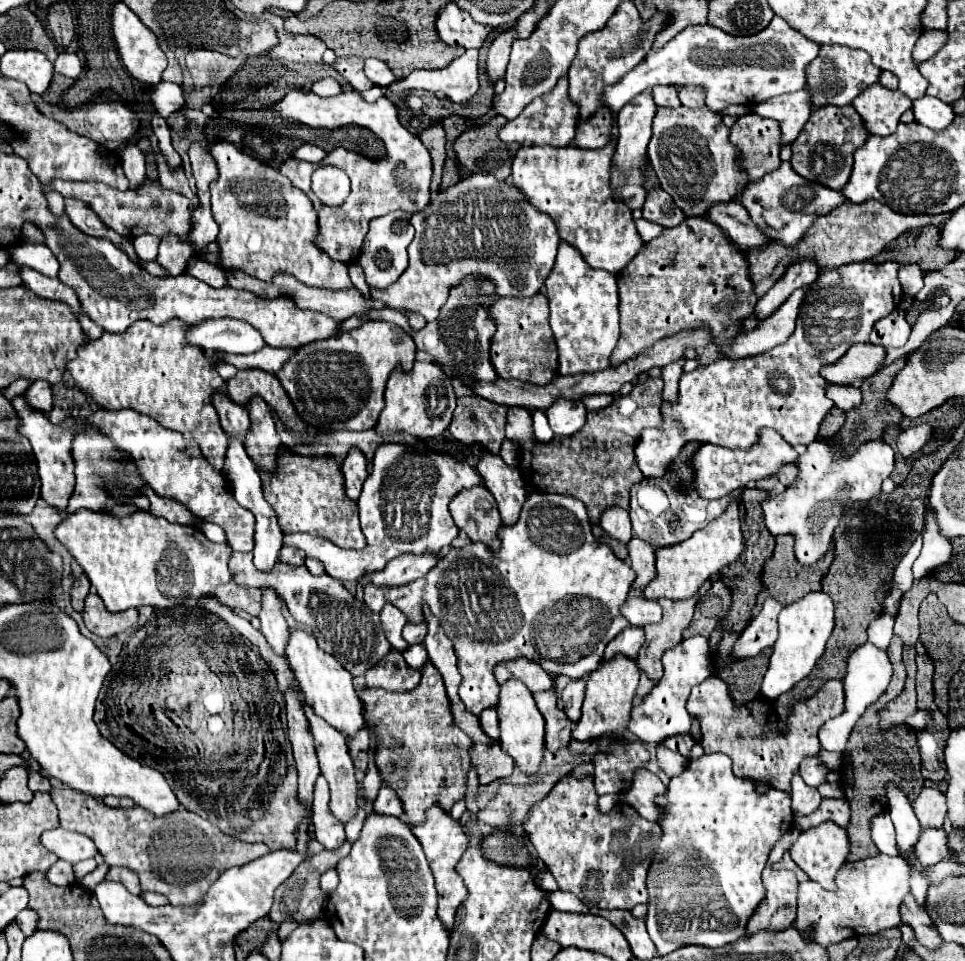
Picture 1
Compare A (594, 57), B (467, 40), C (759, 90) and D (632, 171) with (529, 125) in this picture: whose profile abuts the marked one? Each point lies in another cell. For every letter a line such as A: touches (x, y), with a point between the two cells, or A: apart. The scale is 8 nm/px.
A: touches (572, 99)
B: apart
C: touches (574, 133)
D: apart

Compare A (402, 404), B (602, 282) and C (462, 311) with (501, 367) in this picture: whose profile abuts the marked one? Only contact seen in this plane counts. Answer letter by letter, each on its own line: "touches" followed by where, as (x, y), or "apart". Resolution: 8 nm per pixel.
A: apart
B: touches (552, 331)
C: touches (492, 338)

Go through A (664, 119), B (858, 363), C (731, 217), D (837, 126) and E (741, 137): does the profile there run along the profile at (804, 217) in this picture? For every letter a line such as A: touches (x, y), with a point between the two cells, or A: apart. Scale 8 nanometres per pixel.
A: touches (743, 190)
B: apart
C: touches (752, 219)
D: touches (812, 181)
E: touches (766, 173)

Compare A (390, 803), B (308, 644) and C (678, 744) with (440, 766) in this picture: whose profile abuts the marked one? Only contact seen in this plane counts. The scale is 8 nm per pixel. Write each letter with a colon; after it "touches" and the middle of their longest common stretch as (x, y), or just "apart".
A: touches (397, 797)
B: touches (362, 708)
C: apart

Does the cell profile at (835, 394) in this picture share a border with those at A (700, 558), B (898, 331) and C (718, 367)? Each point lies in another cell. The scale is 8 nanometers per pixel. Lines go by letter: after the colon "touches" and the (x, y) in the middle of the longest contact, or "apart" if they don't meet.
A: apart
B: apart
C: touches (828, 397)

